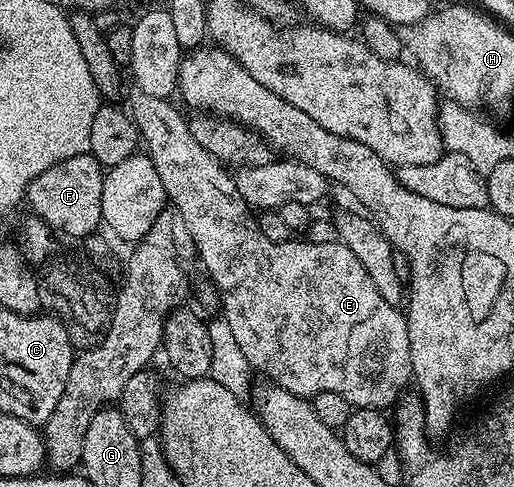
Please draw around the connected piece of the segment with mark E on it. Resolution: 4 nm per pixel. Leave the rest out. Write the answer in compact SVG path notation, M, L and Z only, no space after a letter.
M136 87L130 90L127 112L137 127L144 152L151 163L155 163L168 204L183 215L196 256L199 261L201 257L217 288L215 293L219 298L220 312L231 325L232 334L247 363L272 384L291 391L297 397L312 399L323 391L335 391L335 395L343 395L347 403L359 409L385 411L388 405L396 406L406 392L405 384L410 384L413 375L405 313L379 295L363 263L359 263L349 248L337 239L290 239L271 243L271 239L259 231L250 205L243 195L239 195L236 176L210 153L203 151L203 147L199 147L192 138L186 114L181 114L172 105L172 100L147 95L147 91Z

